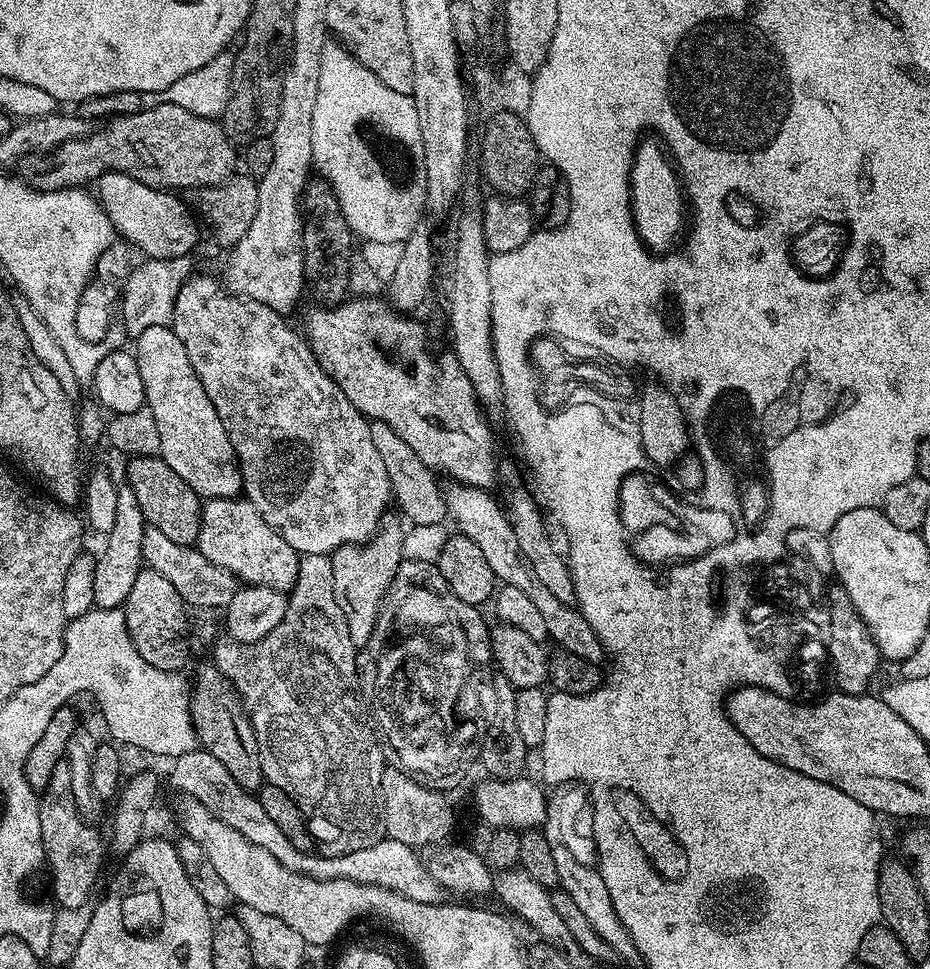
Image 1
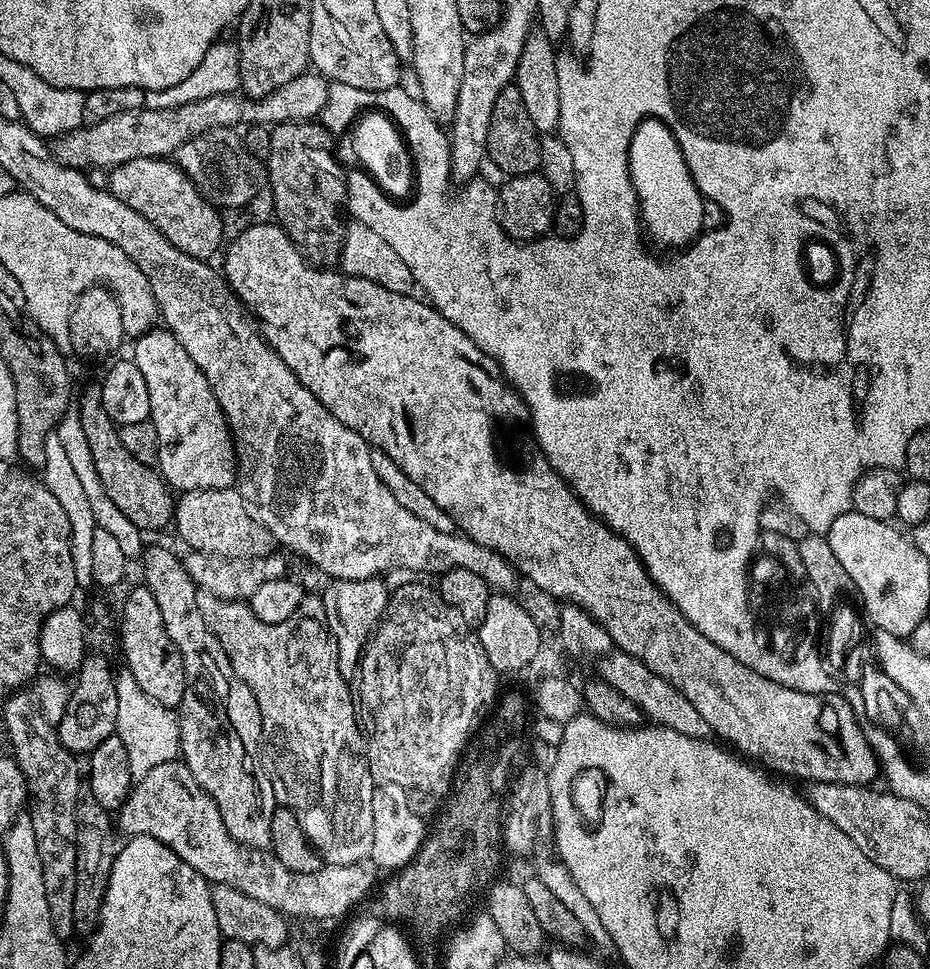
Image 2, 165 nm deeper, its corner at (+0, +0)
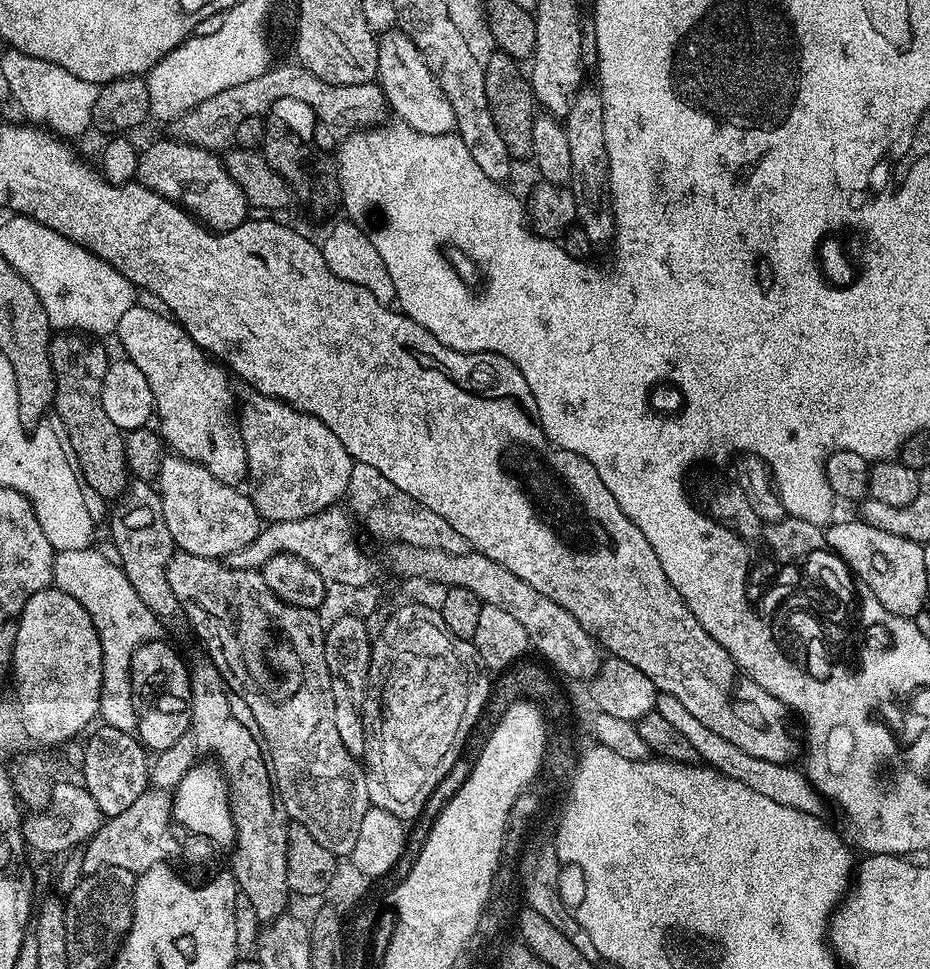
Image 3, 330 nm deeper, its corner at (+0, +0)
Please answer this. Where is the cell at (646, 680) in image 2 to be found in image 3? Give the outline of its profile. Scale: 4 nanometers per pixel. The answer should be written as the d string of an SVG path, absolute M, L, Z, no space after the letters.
M657 695L655 711L660 712L662 718L666 718L666 722L671 722L688 739L690 746L694 746L697 757L707 767L716 769L726 778L734 778L734 782L742 782L742 786L750 786L750 790L779 802L781 806L809 812L811 816L821 815L822 797L803 771L795 772L792 766L775 764L766 758L754 758L754 754L746 754L746 750L734 746L734 742L726 742L726 738L718 738L718 734L714 734L714 730L708 729L703 722L698 722L698 718L694 718L694 714L690 714L690 710L686 710L686 706L678 702L678 698Z

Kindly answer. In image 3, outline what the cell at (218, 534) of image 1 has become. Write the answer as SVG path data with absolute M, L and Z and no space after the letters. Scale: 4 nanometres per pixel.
M175 454L165 455L158 481L158 491L162 498L162 514L166 514L166 527L172 535L173 545L179 551L189 552L202 558L219 560L226 554L234 554L234 550L242 550L242 546L250 546L260 533L262 518L247 495L240 493L239 487L223 484L200 464L190 462Z

